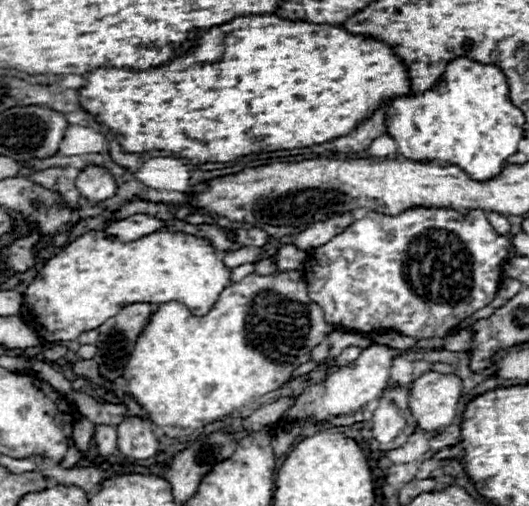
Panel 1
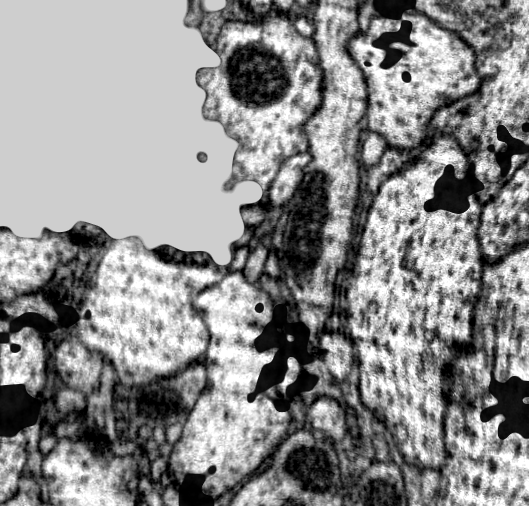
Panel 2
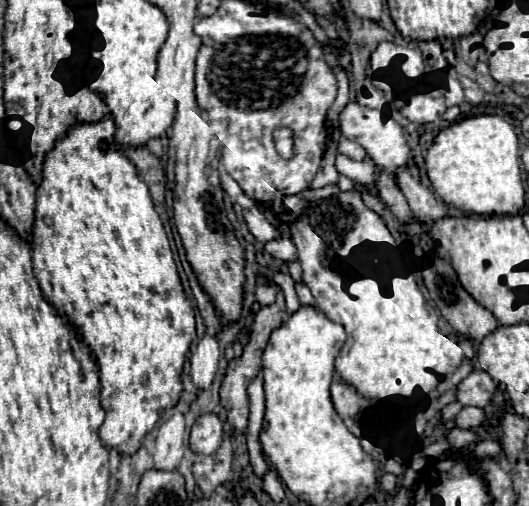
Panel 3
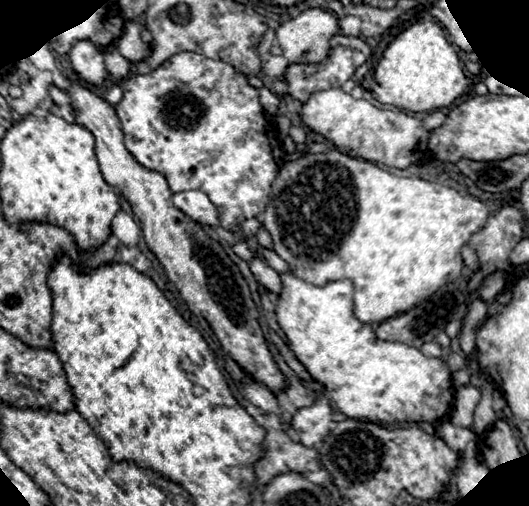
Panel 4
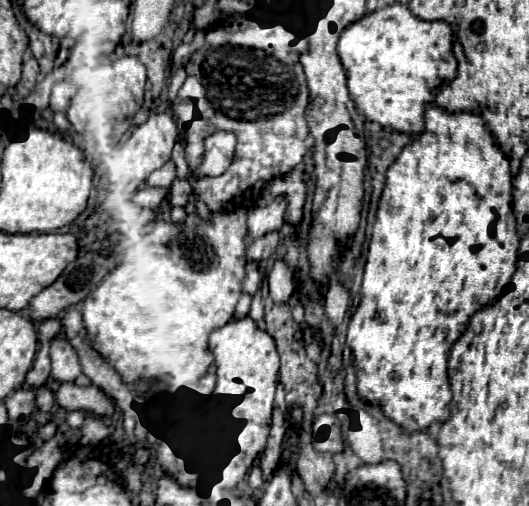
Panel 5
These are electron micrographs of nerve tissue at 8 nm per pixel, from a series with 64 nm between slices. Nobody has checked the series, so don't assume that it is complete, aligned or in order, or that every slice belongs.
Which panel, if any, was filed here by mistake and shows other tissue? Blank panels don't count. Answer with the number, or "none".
none

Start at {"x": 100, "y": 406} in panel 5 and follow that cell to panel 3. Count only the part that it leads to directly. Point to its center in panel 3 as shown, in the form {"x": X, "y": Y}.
{"x": 473, "y": 416}

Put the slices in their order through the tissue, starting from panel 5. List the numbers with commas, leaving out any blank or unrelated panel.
5, 3, 1, 2, 4

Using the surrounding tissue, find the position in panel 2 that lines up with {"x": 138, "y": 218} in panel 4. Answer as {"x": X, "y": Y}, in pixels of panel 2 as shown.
{"x": 355, "y": 153}

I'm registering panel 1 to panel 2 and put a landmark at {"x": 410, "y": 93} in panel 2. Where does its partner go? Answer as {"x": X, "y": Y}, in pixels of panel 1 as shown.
{"x": 439, "y": 116}

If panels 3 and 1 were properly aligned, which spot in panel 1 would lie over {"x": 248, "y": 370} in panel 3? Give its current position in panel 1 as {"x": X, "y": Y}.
{"x": 160, "y": 218}

